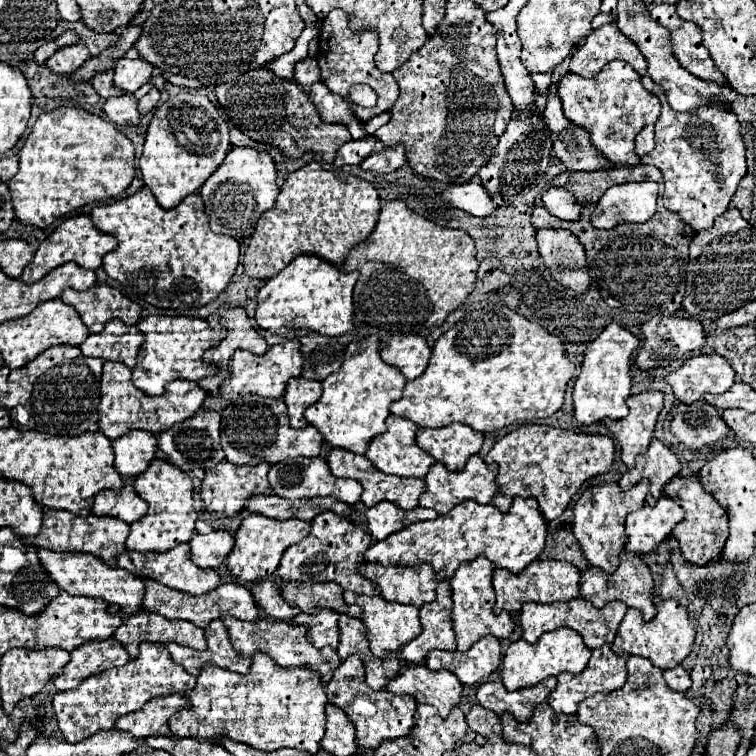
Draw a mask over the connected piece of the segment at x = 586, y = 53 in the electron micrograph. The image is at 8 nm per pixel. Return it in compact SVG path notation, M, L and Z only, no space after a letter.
M615 22L603 24L601 28L593 30L585 38L585 44L575 48L569 62L569 70L583 78L591 78L611 60L625 60L641 76L647 74L645 56L639 52L637 44L633 44L625 34L621 34Z

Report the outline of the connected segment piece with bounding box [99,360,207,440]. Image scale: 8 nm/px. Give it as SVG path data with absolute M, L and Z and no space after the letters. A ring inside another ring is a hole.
M109 360L103 362L103 378L101 378L101 404L99 404L99 430L115 440L117 436L123 436L129 430L149 430L153 434L163 432L165 428L171 428L175 422L183 422L197 414L205 400L207 392L203 388L197 388L197 382L191 380L173 380L167 384L165 394L161 396L147 396L139 388L131 384L131 370L119 362Z

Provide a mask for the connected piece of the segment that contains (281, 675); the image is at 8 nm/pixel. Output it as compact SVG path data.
M263 652L253 654L249 674L235 674L229 670L215 668L215 664L205 664L197 676L195 688L185 692L185 698L189 706L169 718L169 728L177 736L193 736L209 742L217 736L229 736L235 742L243 742L265 752L279 748L295 748L315 754L325 734L327 694L319 672L313 672L309 668L281 668Z

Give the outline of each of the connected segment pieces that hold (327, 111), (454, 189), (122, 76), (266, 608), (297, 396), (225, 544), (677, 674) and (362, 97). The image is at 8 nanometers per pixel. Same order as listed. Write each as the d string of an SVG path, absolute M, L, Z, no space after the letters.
M317 82L313 86L307 86L305 90L311 92L311 98L317 104L317 110L321 112L321 118L325 122L343 122L343 124L347 124L353 138L367 136L361 128L361 122L349 110L345 98L333 96L333 92L329 92L329 88L325 88L325 84L321 84L321 82Z
M473 182L449 186L443 192L443 198L449 200L455 208L469 212L471 216L489 216L499 208L487 190L481 188L481 184L473 184Z
M125 56L115 62L113 70L115 70L115 84L129 94L133 94L139 86L143 86L153 74L153 66L149 62L141 58L131 60Z
M269 578L269 580L261 580L253 586L253 598L255 598L255 604L271 618L275 620L285 620L285 622L291 622L301 610L297 606L291 606L283 600L281 592L279 592L279 584L277 580Z
M297 376L297 378L291 378L287 382L287 390L285 390L283 400L287 404L289 420L291 420L293 428L307 426L303 412L311 404L315 404L321 398L321 394L323 394L323 388L321 388L319 380L307 380L303 376Z
M213 530L209 534L195 534L189 542L191 560L199 568L219 568L233 548L233 536L227 530Z
M675 666L675 668L669 668L669 670L663 670L663 678L669 684L669 688L673 688L677 692L687 692L687 688L691 686L689 672L683 666Z
M355 86L355 88L351 88L349 100L355 102L355 104L369 106L369 104L375 104L377 102L377 96L373 94L373 90L369 86Z

